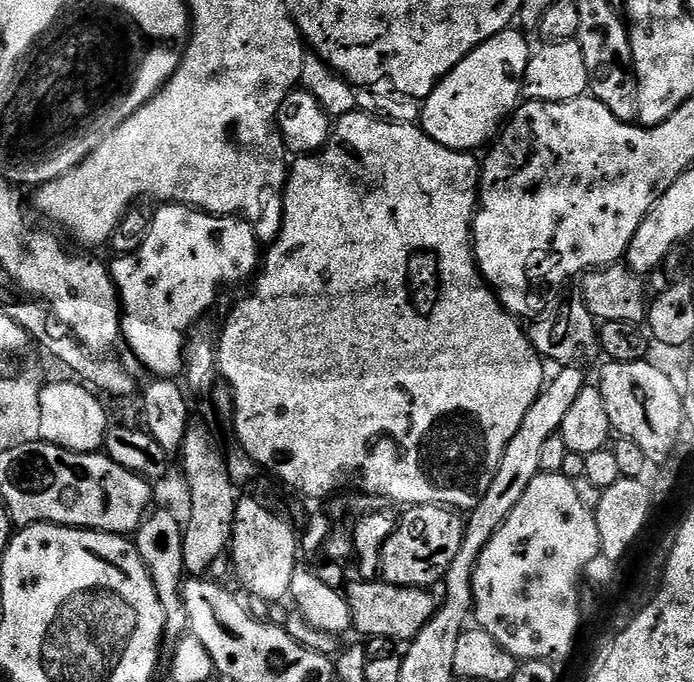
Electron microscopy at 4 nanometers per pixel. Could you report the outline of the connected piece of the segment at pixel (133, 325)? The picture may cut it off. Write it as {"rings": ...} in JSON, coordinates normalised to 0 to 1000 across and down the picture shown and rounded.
{"rings":[[[236,296],[219,317],[213,342],[206,342],[199,368],[160,383],[159,397],[167,425],[173,430],[173,484],[177,503],[219,544],[225,554],[254,554],[268,538],[268,490],[275,488],[295,468],[311,446],[311,433],[321,416],[340,416],[357,405],[363,375],[352,352],[365,350],[365,330],[326,317],[307,317],[269,299]]]}

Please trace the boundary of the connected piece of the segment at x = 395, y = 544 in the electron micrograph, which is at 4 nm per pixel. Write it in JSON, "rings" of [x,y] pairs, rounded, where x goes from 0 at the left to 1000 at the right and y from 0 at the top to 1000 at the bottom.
{"rings":[[[602,739],[589,743],[584,751],[588,752],[575,758],[573,773],[555,795],[548,814],[550,845],[558,855],[572,856],[576,862],[615,865],[621,856],[633,858],[638,852],[640,843],[648,836],[648,827],[654,824],[654,818],[660,818],[660,809],[666,806],[671,762],[661,749],[643,745],[637,739]]]}

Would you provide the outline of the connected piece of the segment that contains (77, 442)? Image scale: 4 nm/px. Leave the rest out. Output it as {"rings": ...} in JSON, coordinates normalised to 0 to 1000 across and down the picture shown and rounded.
{"rings":[[[86,557],[82,563],[66,566],[63,563],[58,569],[58,645],[102,663],[144,663],[151,655],[153,641],[159,633],[156,604],[148,592],[151,588],[131,567],[98,557]]]}

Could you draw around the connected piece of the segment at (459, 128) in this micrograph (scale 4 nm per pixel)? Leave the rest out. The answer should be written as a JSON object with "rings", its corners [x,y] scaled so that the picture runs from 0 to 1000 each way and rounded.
{"rings":[[[738,45],[719,47],[712,56],[689,66],[679,79],[666,85],[666,91],[660,91],[660,97],[654,97],[654,103],[648,103],[648,109],[641,111],[633,126],[617,139],[615,147],[610,148],[611,166],[607,167],[604,180],[611,195],[625,202],[625,208],[651,217],[656,223],[684,224],[686,217],[716,204],[718,195],[751,151],[755,110],[768,78],[768,72],[761,70],[759,56],[749,47]]]}

